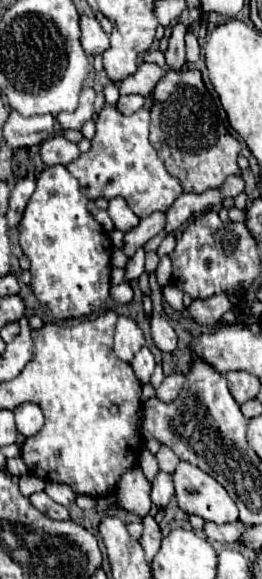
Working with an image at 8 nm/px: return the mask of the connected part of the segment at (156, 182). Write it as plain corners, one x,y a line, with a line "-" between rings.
104,103
98,119
96,119
96,135
90,141
92,149
82,153
74,159
66,169
78,179
80,189
86,199
114,199
124,197
130,209
142,219
152,215
154,211
166,213
174,199
182,195
180,179
170,175
156,155
154,147
148,143
148,125
150,125
150,111
138,109
132,117
122,115
114,105

